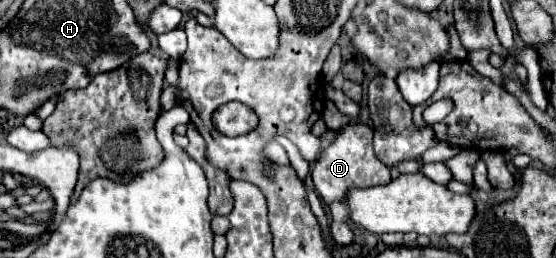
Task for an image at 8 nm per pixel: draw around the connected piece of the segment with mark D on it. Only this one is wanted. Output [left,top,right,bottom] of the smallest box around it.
[312,122,390,204]

